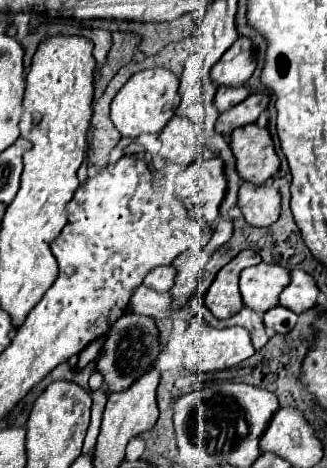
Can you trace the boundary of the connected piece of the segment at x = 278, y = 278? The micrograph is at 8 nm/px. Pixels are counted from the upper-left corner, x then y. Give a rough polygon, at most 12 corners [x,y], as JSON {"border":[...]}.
{"border":[[257,264],[241,272],[243,304],[265,314],[279,304],[289,270]]}

